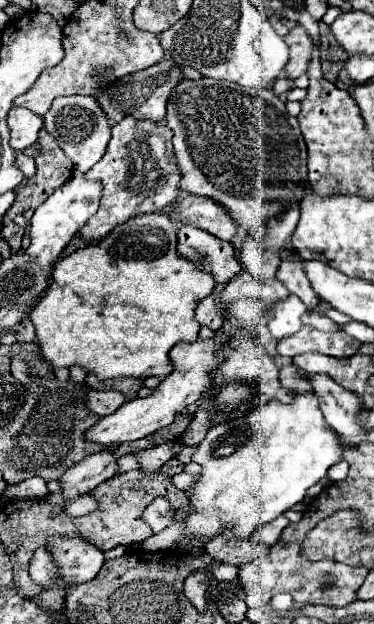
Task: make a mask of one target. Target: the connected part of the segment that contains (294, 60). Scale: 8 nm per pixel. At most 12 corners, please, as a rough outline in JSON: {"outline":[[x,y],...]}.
{"outline":[[297,25],[283,39],[291,49],[285,77],[307,71],[313,41]]}

